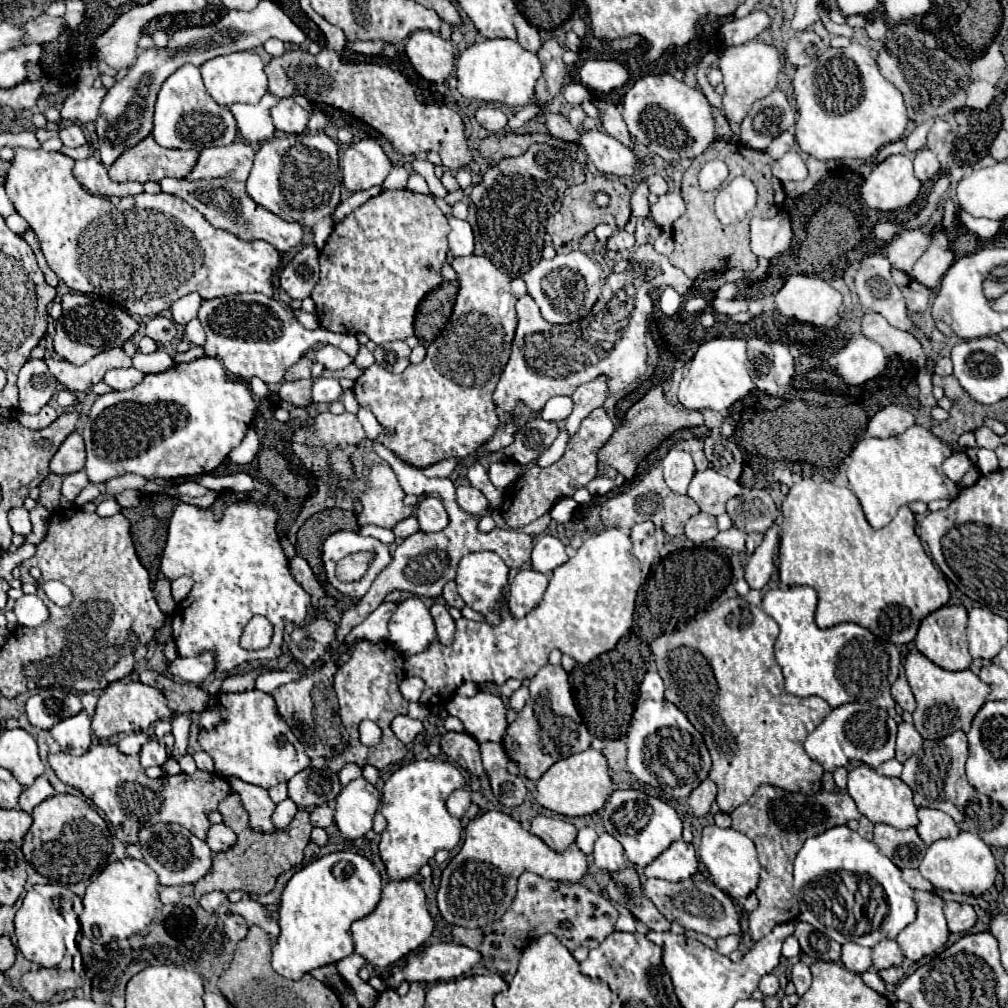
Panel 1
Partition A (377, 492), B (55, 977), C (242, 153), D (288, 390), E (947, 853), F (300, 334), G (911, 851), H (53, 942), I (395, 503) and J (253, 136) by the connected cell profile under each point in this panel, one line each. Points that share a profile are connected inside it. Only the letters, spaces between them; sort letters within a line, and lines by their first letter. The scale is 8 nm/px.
A I
B
C
D
E
F
G
H
J

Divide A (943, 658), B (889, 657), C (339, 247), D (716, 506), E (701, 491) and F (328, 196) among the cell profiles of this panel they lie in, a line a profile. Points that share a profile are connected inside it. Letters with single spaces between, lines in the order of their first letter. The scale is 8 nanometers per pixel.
A
B
C
D E
F

